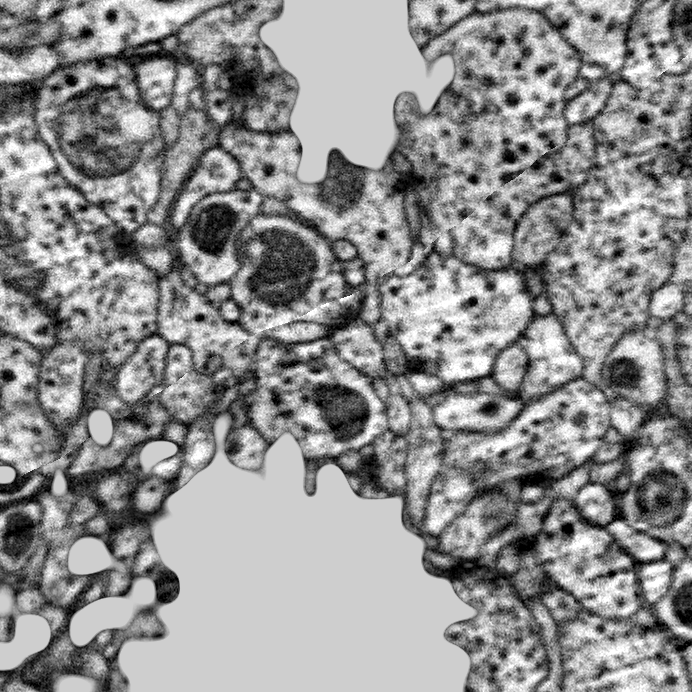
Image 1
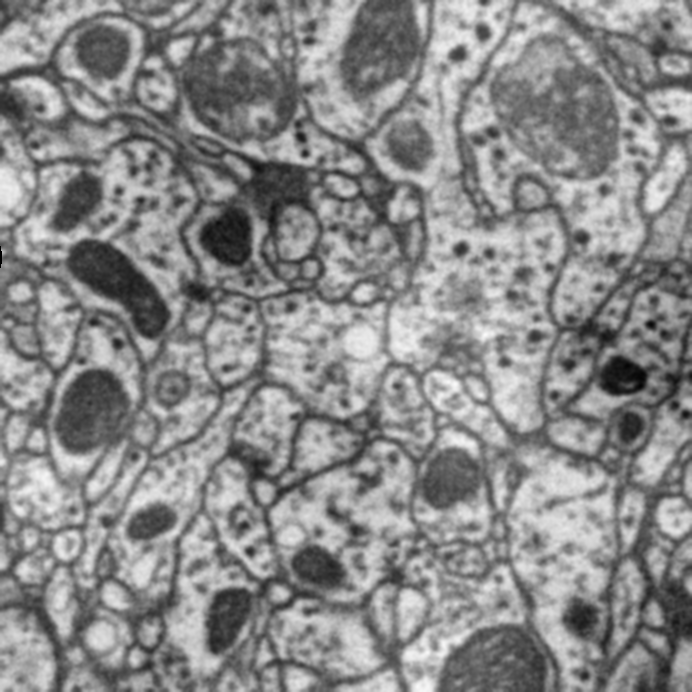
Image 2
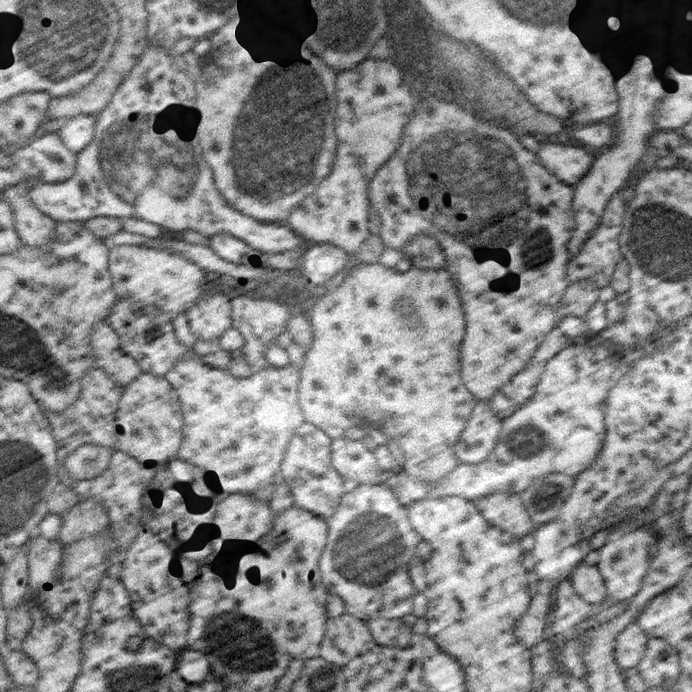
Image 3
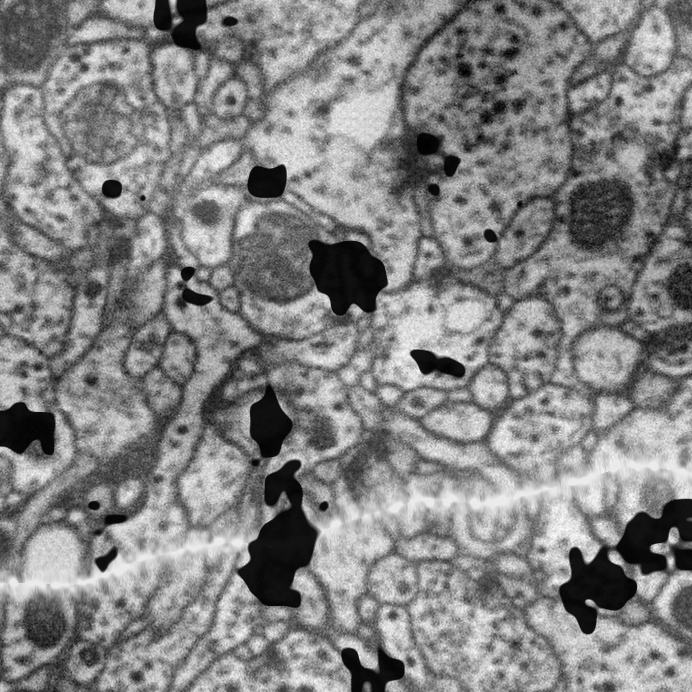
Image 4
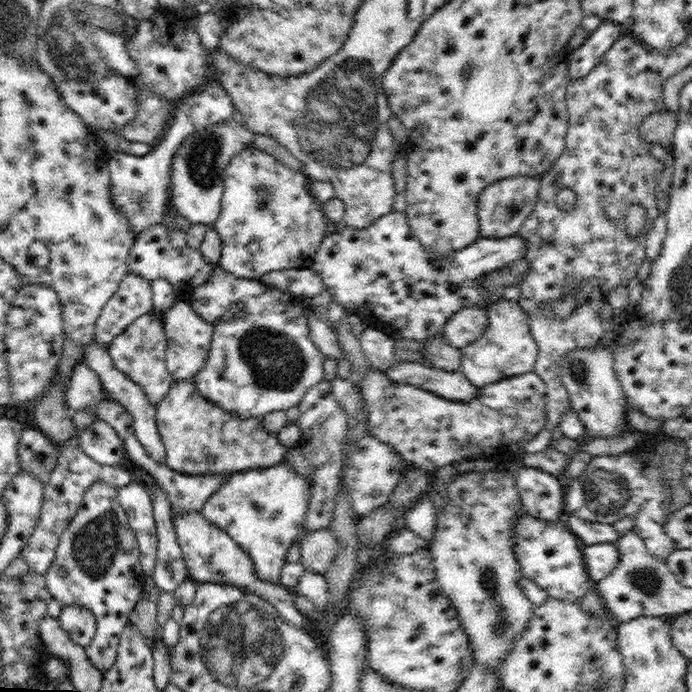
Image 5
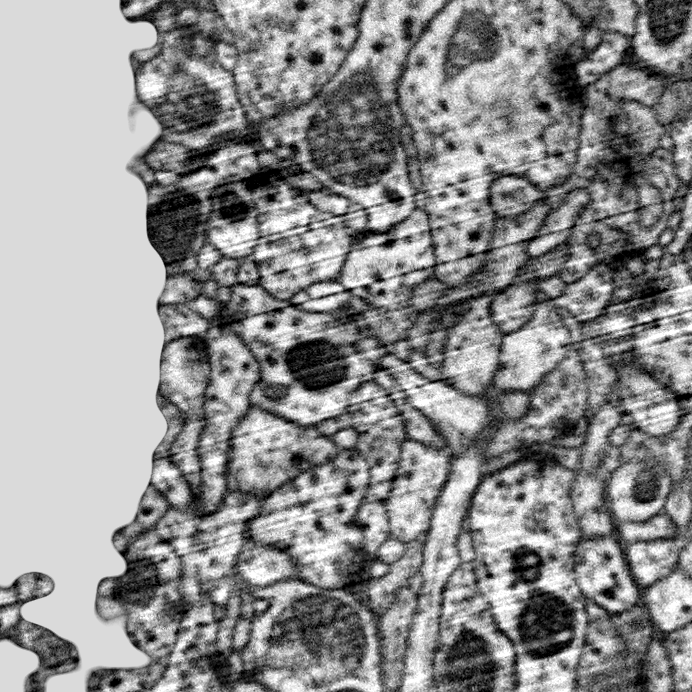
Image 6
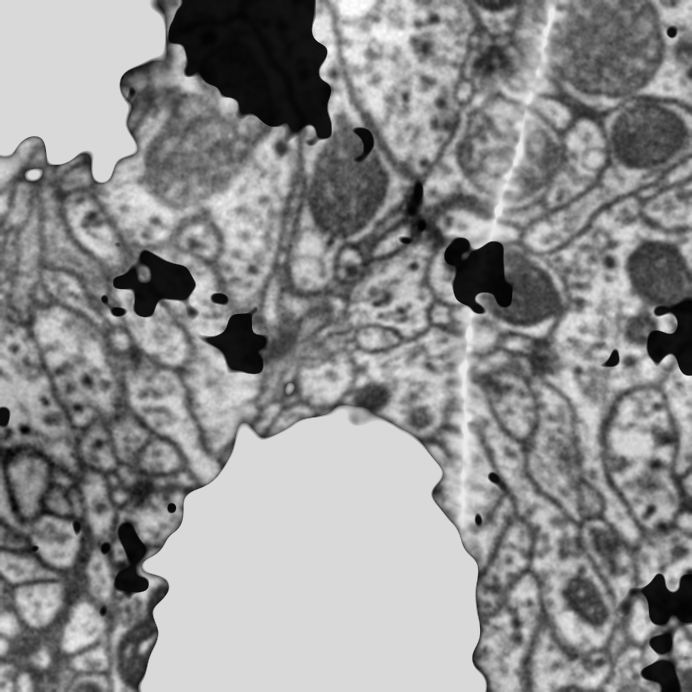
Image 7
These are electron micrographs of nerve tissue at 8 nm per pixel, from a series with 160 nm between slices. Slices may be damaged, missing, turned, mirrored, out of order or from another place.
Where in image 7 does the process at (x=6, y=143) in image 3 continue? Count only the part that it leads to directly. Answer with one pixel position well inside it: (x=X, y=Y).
(x=647, y=136)

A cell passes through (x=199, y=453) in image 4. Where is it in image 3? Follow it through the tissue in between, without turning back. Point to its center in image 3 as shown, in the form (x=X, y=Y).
(x=240, y=520)

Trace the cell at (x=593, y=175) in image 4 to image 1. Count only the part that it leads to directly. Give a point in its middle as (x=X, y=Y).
(x=632, y=212)

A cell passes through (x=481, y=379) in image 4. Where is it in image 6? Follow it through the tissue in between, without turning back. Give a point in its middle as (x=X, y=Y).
(x=514, y=308)

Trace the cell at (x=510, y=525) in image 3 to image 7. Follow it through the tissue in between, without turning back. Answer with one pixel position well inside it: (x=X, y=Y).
(x=158, y=456)

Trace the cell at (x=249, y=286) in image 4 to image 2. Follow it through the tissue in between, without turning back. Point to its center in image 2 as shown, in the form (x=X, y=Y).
(x=355, y=245)

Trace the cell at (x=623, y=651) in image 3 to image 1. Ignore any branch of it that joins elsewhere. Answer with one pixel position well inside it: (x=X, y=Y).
(x=655, y=579)

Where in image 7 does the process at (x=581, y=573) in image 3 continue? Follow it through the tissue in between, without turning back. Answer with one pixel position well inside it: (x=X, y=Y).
(x=56, y=541)

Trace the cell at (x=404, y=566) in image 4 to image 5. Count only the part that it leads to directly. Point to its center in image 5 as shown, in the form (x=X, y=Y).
(x=318, y=548)

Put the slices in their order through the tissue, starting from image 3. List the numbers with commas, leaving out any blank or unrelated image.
3, 2, 7, 6, 5, 1, 4

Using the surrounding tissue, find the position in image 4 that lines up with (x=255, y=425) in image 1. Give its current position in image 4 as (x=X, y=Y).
(x=232, y=435)

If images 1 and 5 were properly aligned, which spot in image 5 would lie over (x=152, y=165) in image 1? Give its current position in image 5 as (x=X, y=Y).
(x=138, y=77)

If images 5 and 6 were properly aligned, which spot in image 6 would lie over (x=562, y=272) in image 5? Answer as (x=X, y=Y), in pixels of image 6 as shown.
(x=587, y=256)

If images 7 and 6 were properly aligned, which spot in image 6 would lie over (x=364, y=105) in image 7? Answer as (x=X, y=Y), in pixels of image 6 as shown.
(x=333, y=79)

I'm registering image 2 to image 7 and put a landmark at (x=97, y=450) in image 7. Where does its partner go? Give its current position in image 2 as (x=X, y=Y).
(x=637, y=418)

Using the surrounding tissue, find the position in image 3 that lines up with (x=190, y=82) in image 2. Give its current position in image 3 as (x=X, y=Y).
(x=99, y=153)

